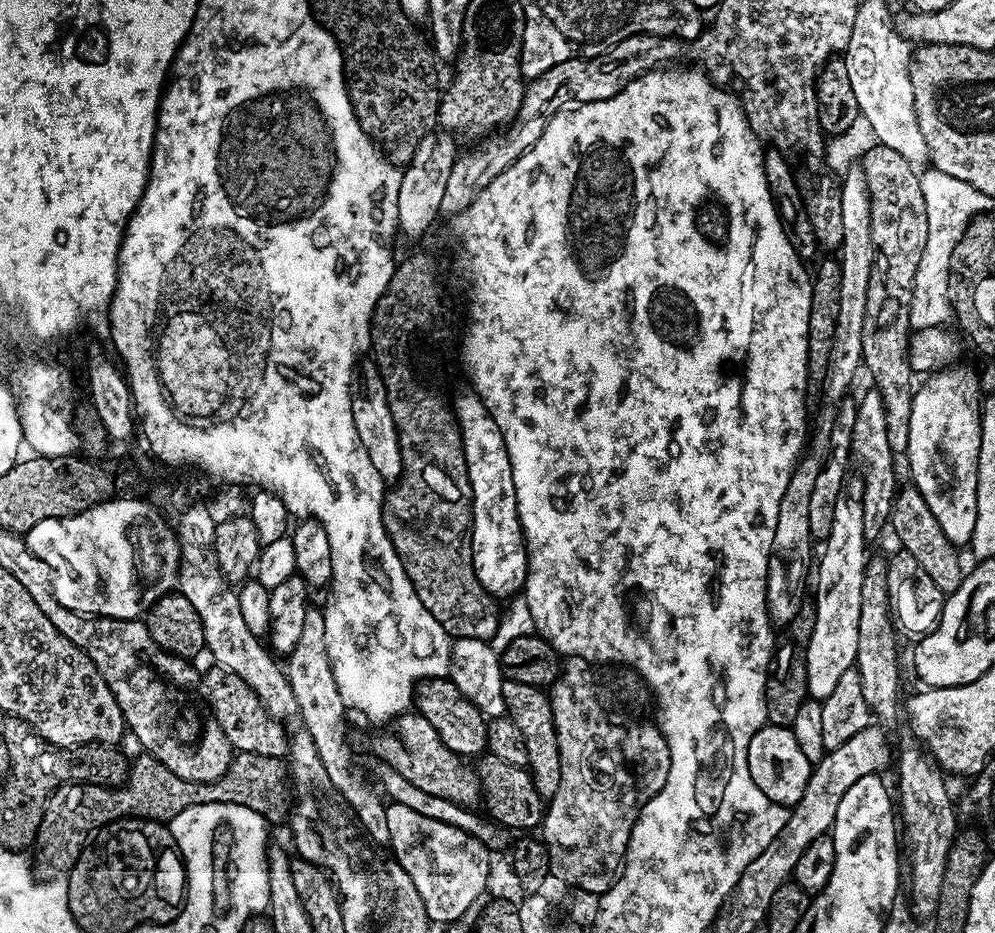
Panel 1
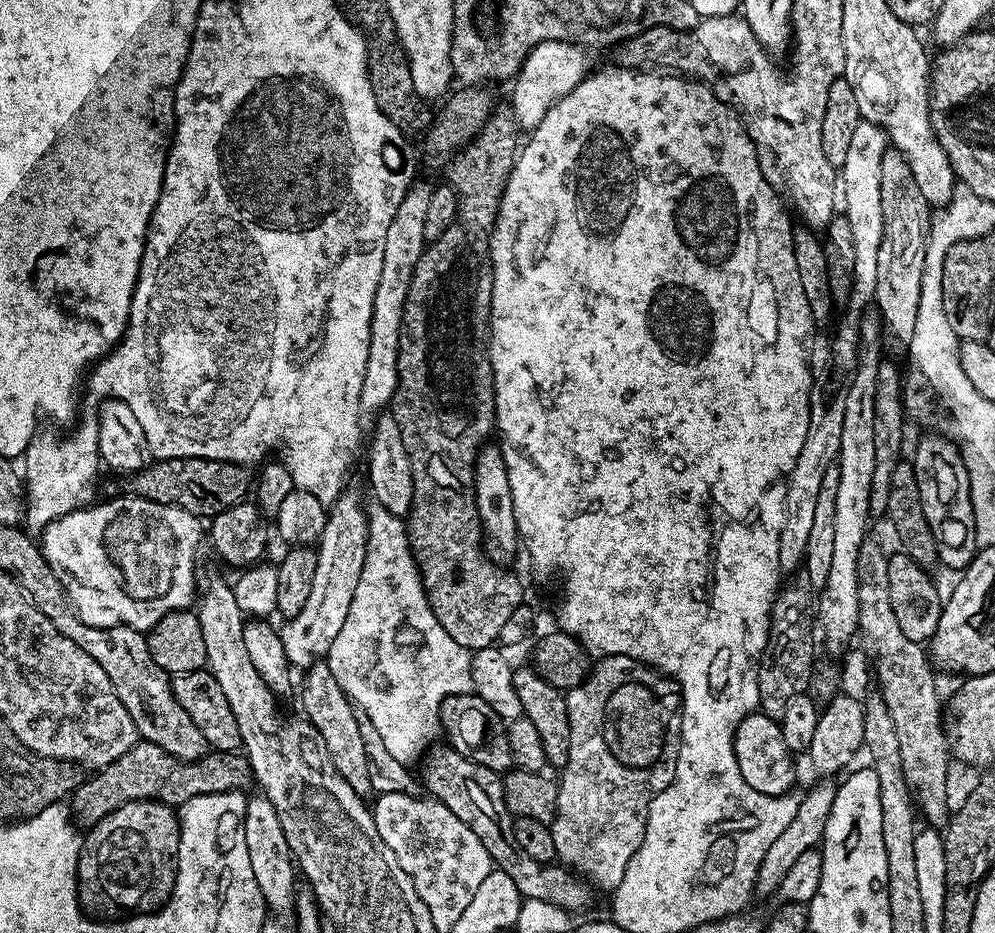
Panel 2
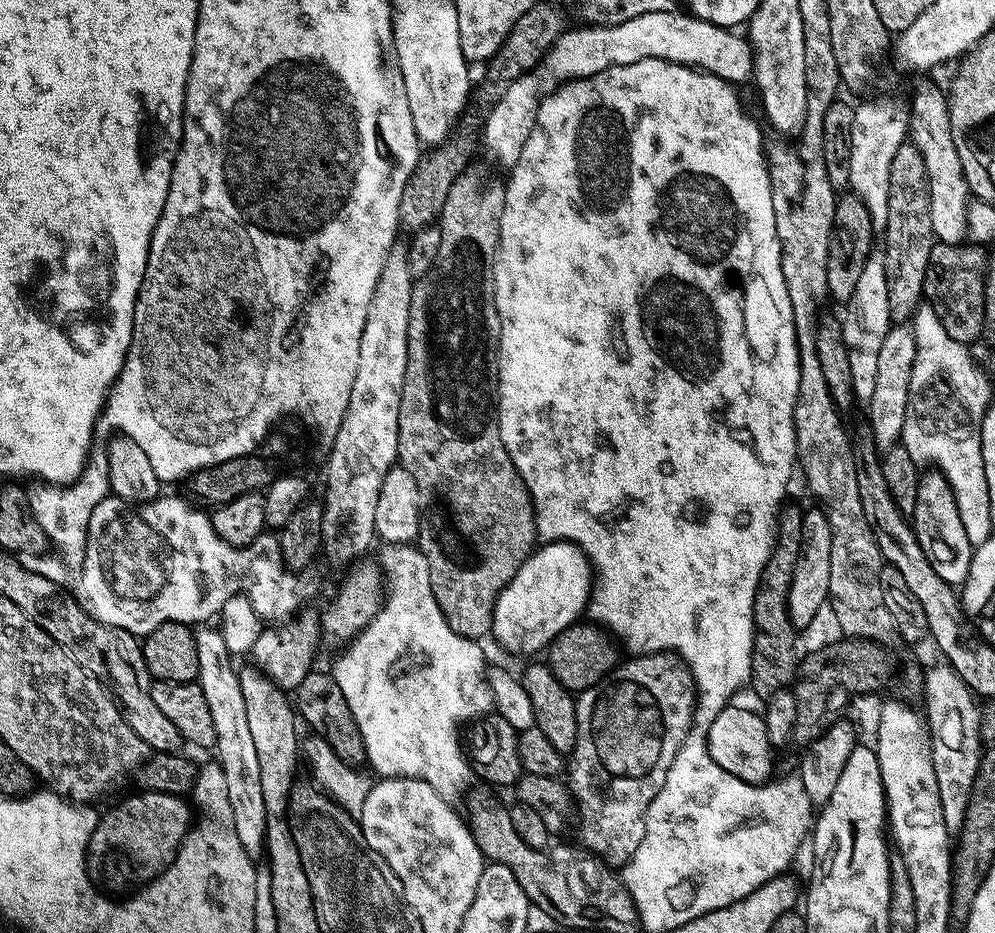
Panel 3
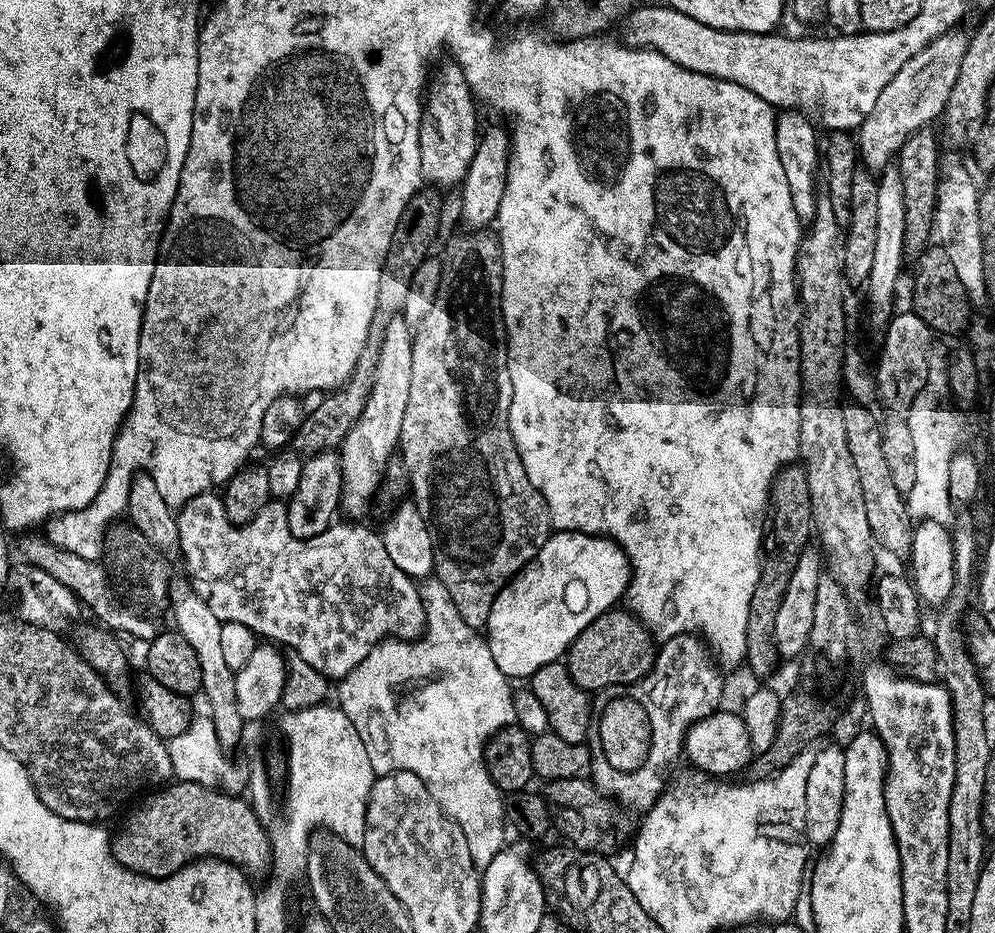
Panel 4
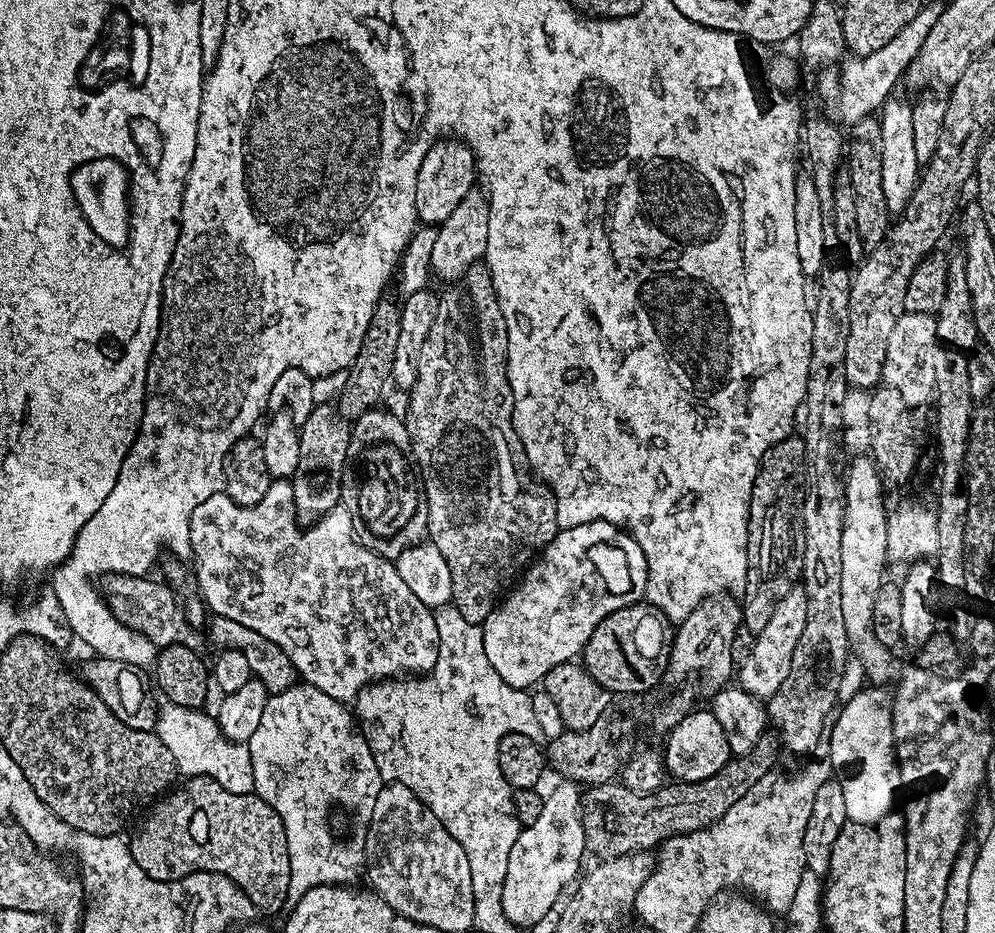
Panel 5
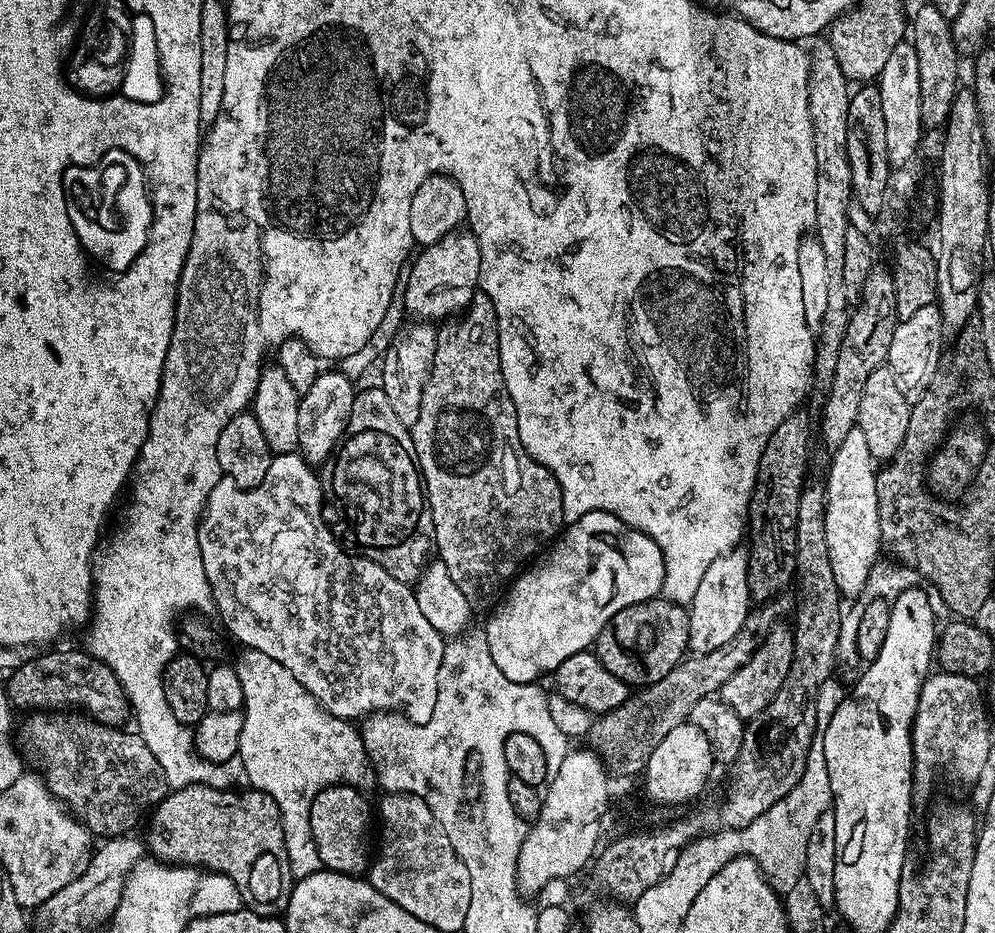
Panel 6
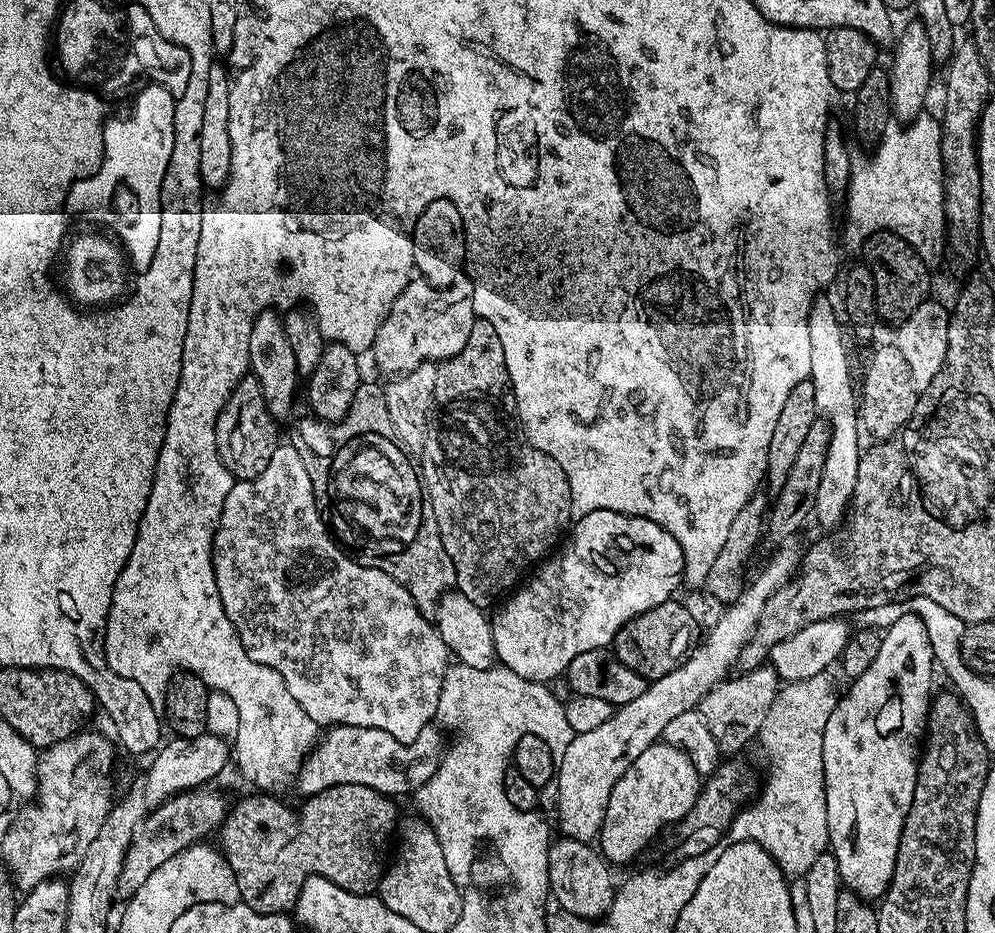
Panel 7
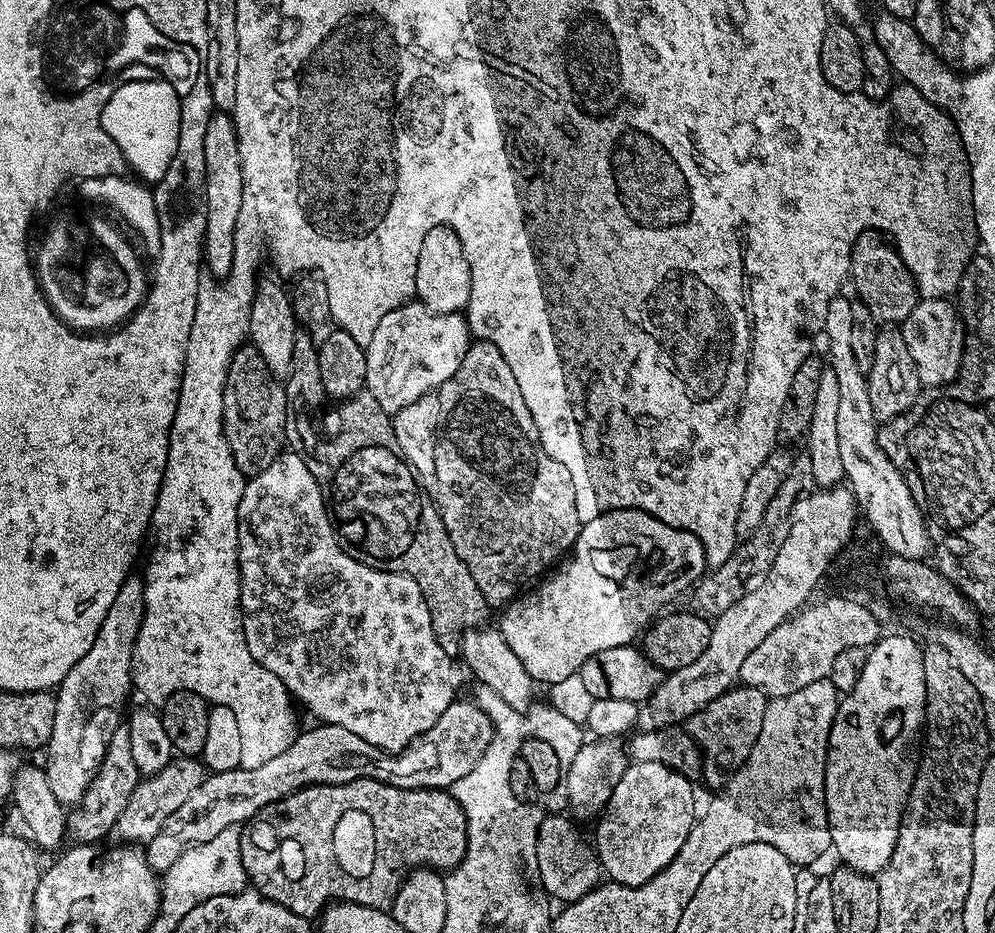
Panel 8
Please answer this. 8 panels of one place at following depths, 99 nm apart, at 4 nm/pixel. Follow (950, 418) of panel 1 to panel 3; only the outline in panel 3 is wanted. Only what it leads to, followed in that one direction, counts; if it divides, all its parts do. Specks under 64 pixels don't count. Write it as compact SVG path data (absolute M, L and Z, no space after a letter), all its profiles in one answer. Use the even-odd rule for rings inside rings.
M928 470L920 479L920 489L916 499L916 509L910 514L910 523L916 530L916 537L930 558L930 566L934 566L938 578L953 586L963 585L970 574L970 562L974 546L970 538L966 538L966 526L962 526L962 514L958 514L956 495L948 485L948 479L939 470Z

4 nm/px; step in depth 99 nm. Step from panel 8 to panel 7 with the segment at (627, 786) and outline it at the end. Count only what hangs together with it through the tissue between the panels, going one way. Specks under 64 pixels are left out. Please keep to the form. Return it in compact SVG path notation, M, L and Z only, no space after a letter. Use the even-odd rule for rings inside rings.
M657 742L650 745L629 768L618 778L614 790L610 790L610 802L606 802L606 818L600 827L598 837L598 851L609 865L628 864L639 852L644 852L656 840L656 835L663 830L667 824L679 825L684 815L696 805L700 797L702 777L696 772L694 762L682 749L665 742Z

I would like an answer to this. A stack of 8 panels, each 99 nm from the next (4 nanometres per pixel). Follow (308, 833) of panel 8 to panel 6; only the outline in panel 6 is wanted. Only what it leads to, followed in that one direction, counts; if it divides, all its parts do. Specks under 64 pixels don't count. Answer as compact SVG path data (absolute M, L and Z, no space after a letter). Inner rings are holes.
M191 784L169 791L151 813L146 848L155 859L173 866L217 872L238 886L243 907L275 917L289 904L294 877L282 817L265 793ZM334 784L322 790L310 808L310 830L321 856L323 867L330 872L360 876L370 868L368 835L374 832L374 808L368 805L363 791L348 784Z

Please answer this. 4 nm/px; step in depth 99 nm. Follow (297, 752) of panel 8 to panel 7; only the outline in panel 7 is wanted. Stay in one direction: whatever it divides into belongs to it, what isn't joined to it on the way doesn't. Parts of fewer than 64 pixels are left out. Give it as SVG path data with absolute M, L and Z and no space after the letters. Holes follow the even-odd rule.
M337 724L329 727L317 740L315 747L304 758L300 772L295 776L294 788L301 792L301 797L317 796L322 790L330 786L342 786L343 784L357 784L358 786L370 786L378 790L383 796L397 798L414 794L423 784L430 782L430 778L438 770L440 758L446 751L446 740L440 737L441 729L429 726L414 738L414 742L403 744L394 739L386 730L367 728L366 726L350 726L349 724ZM193 790L191 792L178 792L165 800L156 811L144 819L143 824L136 830L128 852L124 856L124 865L120 871L121 897L132 896L162 862L170 862L174 854L189 848L191 844L203 841L208 835L215 833L223 824L230 811L230 800L220 792L212 790Z

